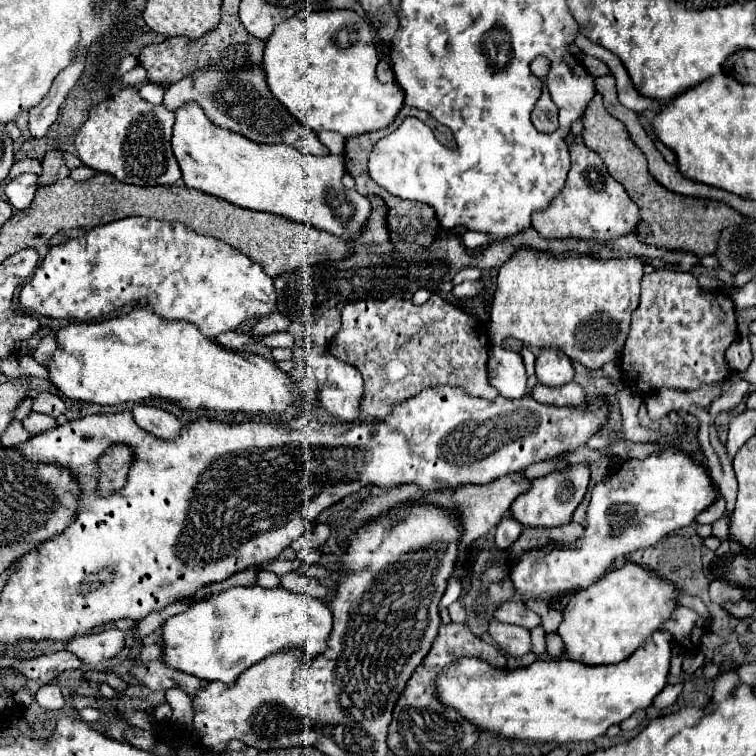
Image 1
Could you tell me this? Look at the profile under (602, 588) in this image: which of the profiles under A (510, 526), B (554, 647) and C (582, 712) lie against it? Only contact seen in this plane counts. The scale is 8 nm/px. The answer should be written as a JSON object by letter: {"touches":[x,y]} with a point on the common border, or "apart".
{"A":"apart","B":{"touches":[562,643]},"C":{"touches":[630,654]}}

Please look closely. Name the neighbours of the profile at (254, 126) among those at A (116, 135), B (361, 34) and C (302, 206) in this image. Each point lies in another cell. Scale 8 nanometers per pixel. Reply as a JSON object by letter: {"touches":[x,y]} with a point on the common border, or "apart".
{"A":{"touches":[167,109]},"B":{"touches":[283,104]},"C":{"touches":[246,136]}}

